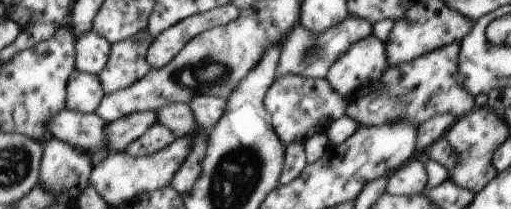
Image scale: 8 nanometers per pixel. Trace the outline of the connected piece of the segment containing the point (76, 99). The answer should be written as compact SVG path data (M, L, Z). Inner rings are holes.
M74 70L67 83L66 109L93 114L103 95L103 87L97 75Z

